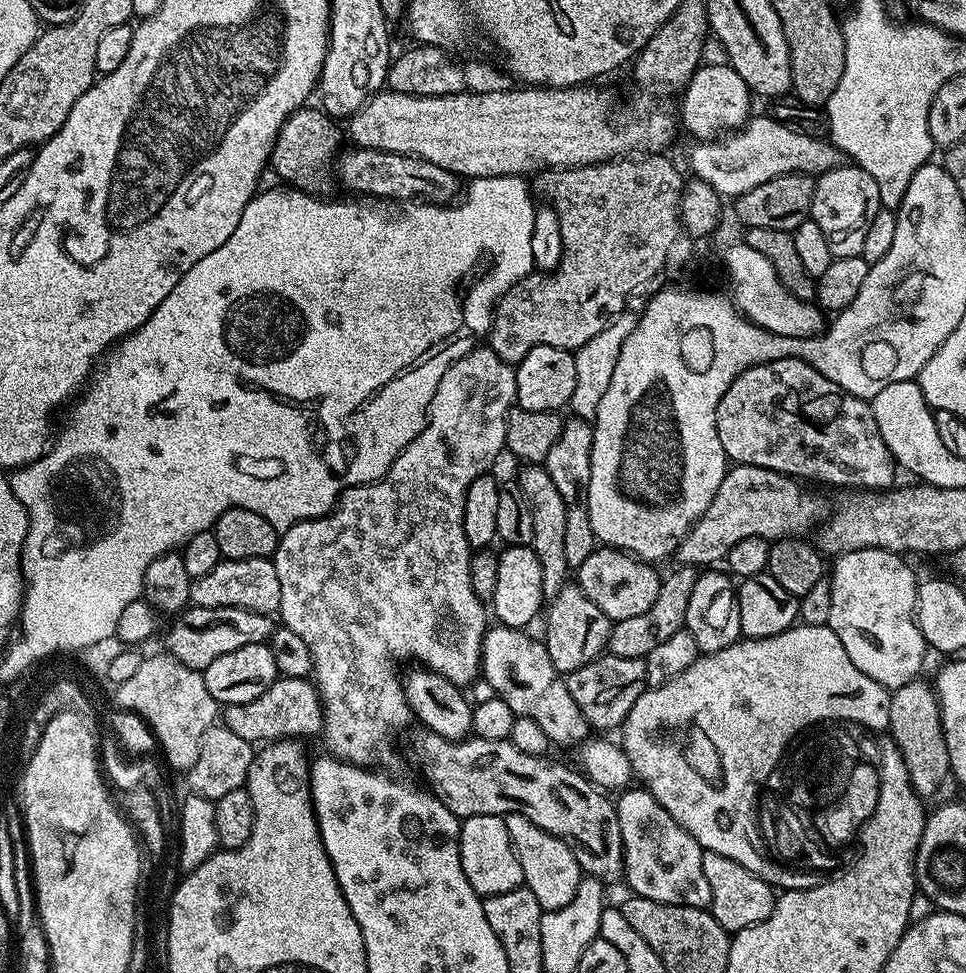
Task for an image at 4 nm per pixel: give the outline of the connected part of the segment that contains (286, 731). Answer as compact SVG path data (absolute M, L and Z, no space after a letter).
M280 676L254 702L229 704L223 709L222 723L238 738L246 738L253 746L277 740L294 740L304 736L321 735L324 726L324 706L320 702L320 693L313 681L308 678L290 678Z

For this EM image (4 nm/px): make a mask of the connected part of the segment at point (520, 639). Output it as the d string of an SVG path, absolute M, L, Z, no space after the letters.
M489 627L480 651L482 680L496 691L493 693L499 700L510 706L513 717L528 716L538 722L553 745L579 745L590 736L586 718L582 718L582 710L578 710L574 698L570 698L567 679L556 669L554 662L550 662L543 639L536 637L535 640L528 634L518 628Z

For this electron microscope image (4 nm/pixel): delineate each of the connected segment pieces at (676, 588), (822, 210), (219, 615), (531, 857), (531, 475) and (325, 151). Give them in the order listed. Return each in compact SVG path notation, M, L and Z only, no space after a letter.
M692 566L677 567L677 572L672 572L669 576L663 577L658 598L646 614L638 614L634 618L622 618L615 621L610 630L607 651L618 658L638 658L643 660L658 646L658 642L666 642L670 634L681 631L684 628L686 618L686 606L690 606L690 594L694 591L697 569Z
M851 162L841 163L839 168L819 173L815 181L810 219L818 222L822 234L826 234L826 242L830 242L830 254L833 258L859 256L862 241L866 238L866 230L870 230L870 222L874 222L874 214L882 211L878 182L874 182L874 178L866 174L866 170L857 168Z
M189 606L179 613L177 620L180 621L168 632L167 655L178 658L178 662L190 666L195 672L203 672L210 662L214 662L214 658L222 658L222 654L230 654L241 646L268 644L274 631L272 616L263 616L254 610L242 610L238 606Z
M510 814L504 817L504 821L506 834L510 834L512 849L516 851L516 857L522 866L523 887L529 888L534 898L538 898L543 911L549 912L566 906L566 902L576 897L582 879L578 858L570 846L554 834L542 830L541 826L536 826L530 819L522 818L522 814Z
M529 464L521 467L518 483L520 492L526 498L526 506L530 506L530 519L534 525L534 538L531 542L531 548L534 554L538 554L538 562L542 565L542 590L545 597L551 598L558 594L558 590L562 590L564 584L569 583L570 569L566 562L566 514L568 513L568 503L562 498L562 494L558 494L558 486L554 486L554 482L550 478L547 468L539 464Z
M305 106L294 114L290 114L290 118L286 118L286 122L282 126L278 138L272 144L271 171L276 171L277 174L284 179L281 181L283 181L285 185L291 186L299 191L309 194L324 194L320 192L330 191L332 184L334 185L334 172L332 169L334 153L341 147L341 145L339 146L340 136L342 140L341 129L339 132L332 124L335 124L333 117L316 106Z

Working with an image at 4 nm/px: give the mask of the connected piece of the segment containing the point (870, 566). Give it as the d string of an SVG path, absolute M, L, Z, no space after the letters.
M867 548L841 552L830 564L828 628L846 646L850 662L884 688L895 690L921 675L926 645L916 625L918 579L899 552Z

